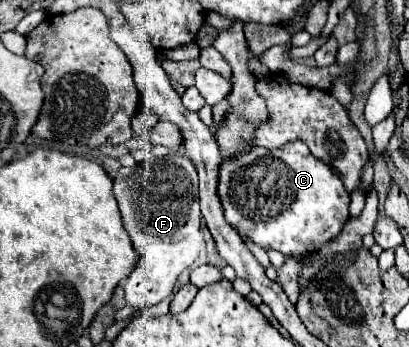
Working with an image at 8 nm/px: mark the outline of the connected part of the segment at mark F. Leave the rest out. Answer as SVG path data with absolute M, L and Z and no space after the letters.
M179 152L145 160L131 168L123 166L113 180L113 194L121 210L123 226L137 252L137 264L123 284L125 300L137 310L151 308L173 292L179 274L189 268L201 252L203 230L195 166Z

